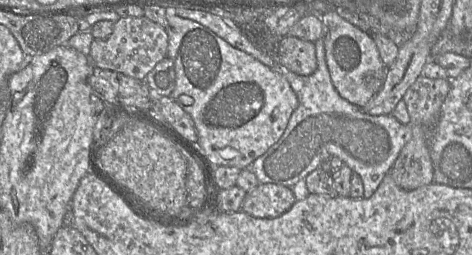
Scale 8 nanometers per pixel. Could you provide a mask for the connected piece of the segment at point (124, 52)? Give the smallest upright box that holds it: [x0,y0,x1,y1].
[89,17,168,80]

